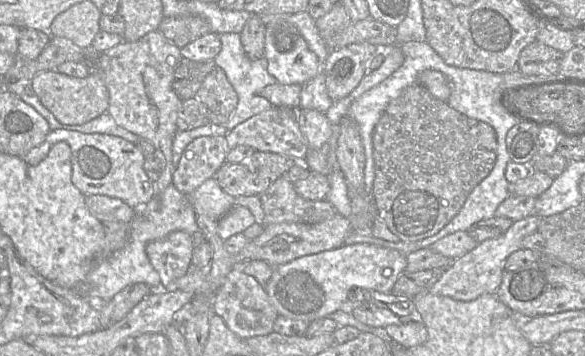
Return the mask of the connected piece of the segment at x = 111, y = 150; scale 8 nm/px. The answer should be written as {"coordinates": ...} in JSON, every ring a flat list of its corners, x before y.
{"coordinates":[[57,129,49,132,45,140,32,148,22,159,31,166,37,166,49,153,50,149,59,142,66,142,71,149,72,183,86,195,105,195,122,200,131,208,135,209,140,204,147,204,154,196,153,182,144,171,143,164,145,156,137,145,123,138,107,134,84,134,79,131]]}

